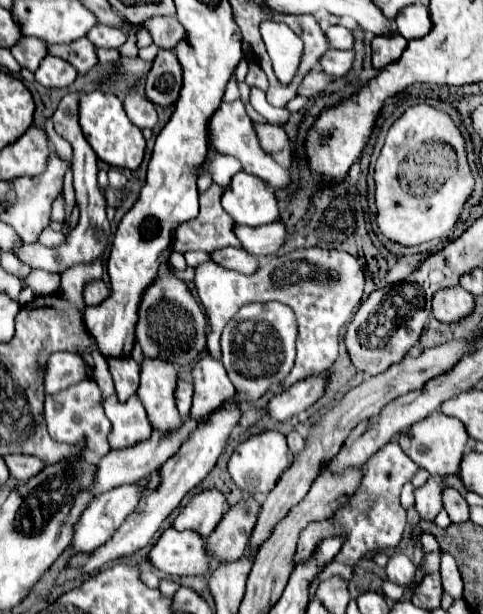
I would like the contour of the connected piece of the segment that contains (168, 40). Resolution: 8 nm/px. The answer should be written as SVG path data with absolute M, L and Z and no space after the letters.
M152 17L152 21L144 21L144 27L152 33L154 43L168 51L176 51L176 45L188 39L186 29L176 17Z

